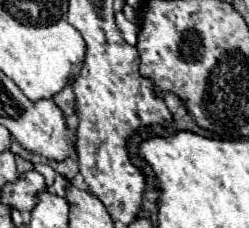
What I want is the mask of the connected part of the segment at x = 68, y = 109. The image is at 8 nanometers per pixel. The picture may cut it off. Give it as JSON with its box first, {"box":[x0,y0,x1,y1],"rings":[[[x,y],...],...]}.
{"box":[53,85,75,115],"rings":[[[71,85],[65,87],[65,91],[57,93],[57,95],[53,97],[53,101],[55,101],[55,105],[57,105],[65,115],[73,115],[73,113],[75,113],[75,103],[73,103],[73,91],[71,91]]]}

